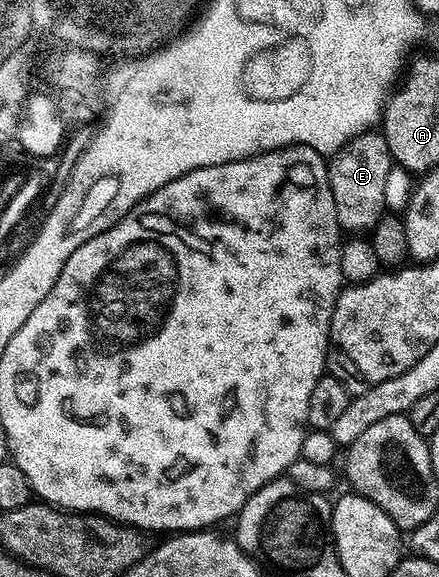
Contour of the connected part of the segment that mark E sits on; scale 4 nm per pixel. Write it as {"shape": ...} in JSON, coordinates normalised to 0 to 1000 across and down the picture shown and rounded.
{"shape":[[[827,229],[806,236],[765,267],[754,269],[747,281],[747,310],[752,333],[761,333],[761,367],[770,367],[770,388],[784,402],[838,402],[875,376],[879,359],[879,305],[895,286],[893,265],[879,250],[872,231]]]}

